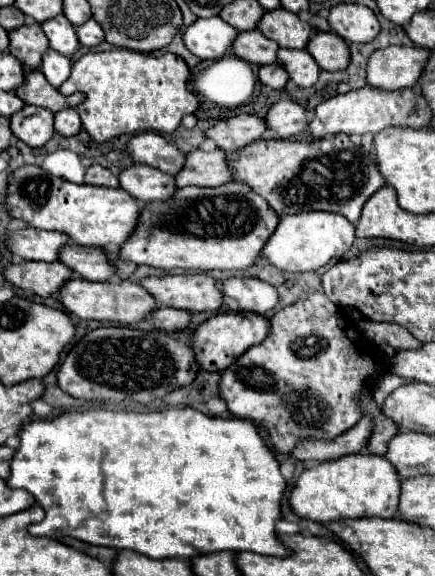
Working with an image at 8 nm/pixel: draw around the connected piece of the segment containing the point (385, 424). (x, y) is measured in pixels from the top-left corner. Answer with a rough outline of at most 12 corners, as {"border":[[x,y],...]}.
{"border":[[377,412],[367,452],[383,456],[399,430],[389,416]]}

